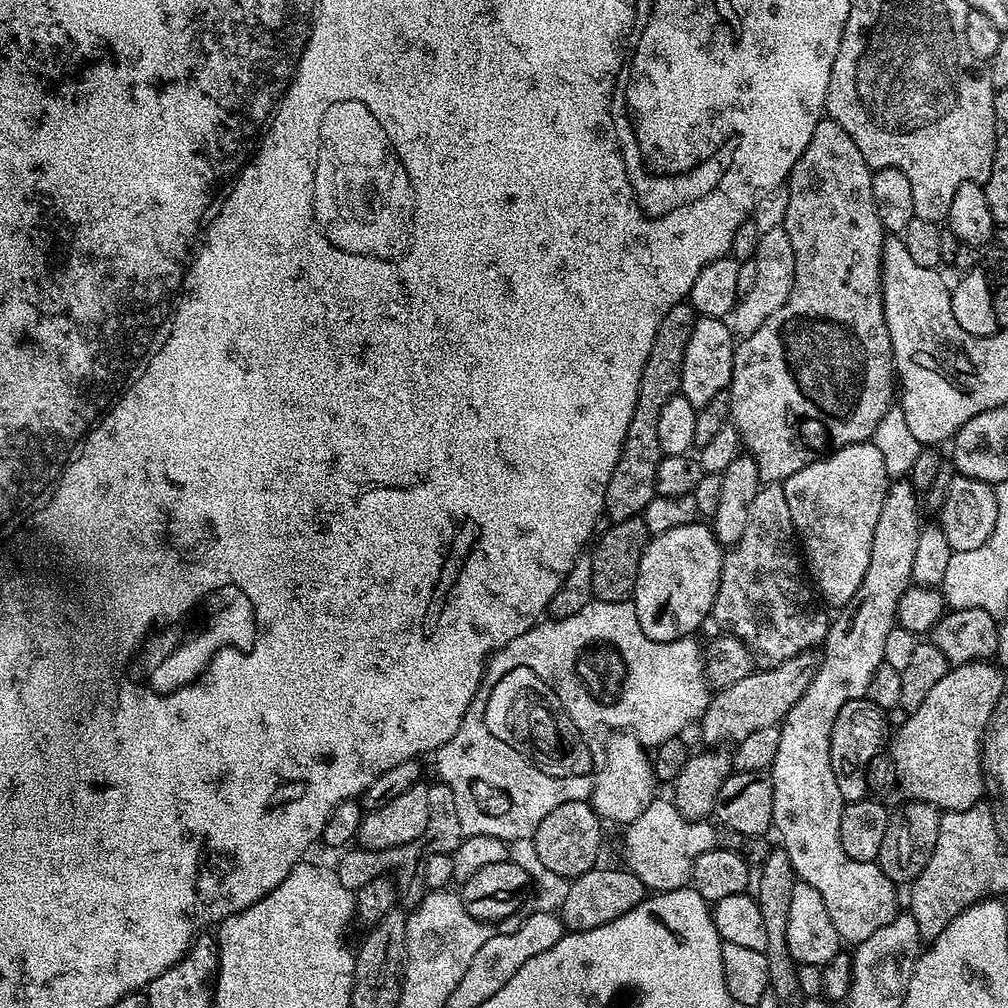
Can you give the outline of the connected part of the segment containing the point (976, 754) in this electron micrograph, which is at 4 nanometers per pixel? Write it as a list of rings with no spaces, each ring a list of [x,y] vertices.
[[[976,660],[972,664],[957,664],[949,667],[946,678],[941,678],[936,685],[930,690],[930,695],[922,701],[922,706],[918,706],[918,710],[907,713],[903,718],[904,725],[900,729],[895,729],[894,735],[890,740],[890,752],[892,748],[892,768],[896,771],[896,784],[900,787],[900,792],[904,795],[905,801],[911,802],[913,800],[921,800],[923,804],[933,804],[935,808],[939,808],[944,812],[961,812],[967,808],[977,807],[981,802],[980,795],[984,792],[984,776],[986,780],[986,768],[982,763],[982,745],[984,743],[984,733],[988,730],[988,724],[992,720],[994,710],[999,704],[999,700],[1003,698],[1006,693],[1004,687],[1004,676],[995,668],[995,663],[985,662],[983,660]]]

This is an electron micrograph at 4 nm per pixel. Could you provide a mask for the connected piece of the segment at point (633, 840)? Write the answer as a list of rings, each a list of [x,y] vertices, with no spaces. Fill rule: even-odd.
[[[655,798],[646,807],[641,815],[623,829],[624,832],[624,860],[629,872],[633,872],[638,878],[642,878],[645,889],[653,893],[669,892],[679,888],[689,887],[692,878],[692,867],[694,862],[706,850],[717,847],[718,832],[714,827],[711,828],[708,820],[687,820],[681,812],[678,811],[671,799]]]

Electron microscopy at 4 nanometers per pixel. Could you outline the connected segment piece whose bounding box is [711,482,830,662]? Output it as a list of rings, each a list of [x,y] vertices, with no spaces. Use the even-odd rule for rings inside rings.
[[[765,483],[758,494],[754,494],[750,522],[746,522],[746,531],[740,542],[727,549],[718,582],[718,594],[712,603],[711,619],[717,620],[727,635],[739,638],[757,657],[765,656],[768,662],[789,660],[823,645],[828,636],[830,617],[812,601],[812,596],[813,589],[802,571],[796,527],[790,518],[790,506],[786,502],[783,483]]]

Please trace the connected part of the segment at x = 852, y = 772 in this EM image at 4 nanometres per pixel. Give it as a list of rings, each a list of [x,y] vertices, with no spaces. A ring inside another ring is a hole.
[[[855,700],[846,702],[842,710],[838,710],[838,718],[834,718],[834,730],[830,738],[830,762],[834,770],[834,778],[840,787],[842,798],[846,802],[865,799],[868,792],[868,767],[872,764],[876,752],[885,751],[886,741],[890,736],[890,728],[884,725],[885,713],[871,700]]]

